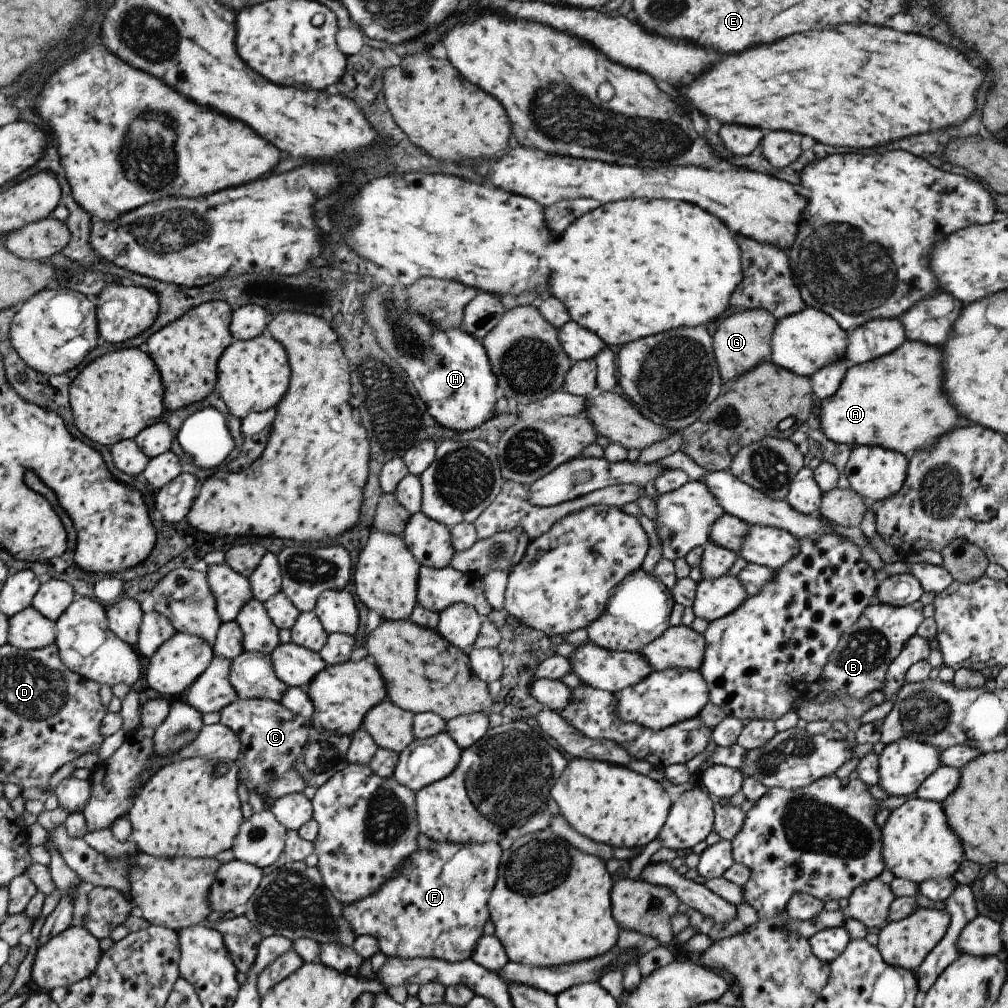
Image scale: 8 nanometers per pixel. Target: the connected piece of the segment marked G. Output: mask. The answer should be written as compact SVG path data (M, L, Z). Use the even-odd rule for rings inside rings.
M745 309L720 318L711 328L712 349L723 383L744 375L770 356L770 340L777 320L765 309Z

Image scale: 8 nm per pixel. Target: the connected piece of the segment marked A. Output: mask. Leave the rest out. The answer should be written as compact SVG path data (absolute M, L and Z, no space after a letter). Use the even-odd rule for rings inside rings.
M905 340L900 347L866 363L849 365L841 384L820 406L820 429L828 439L856 447L869 445L901 453L906 460L917 450L929 452L939 436L947 434L959 420L955 408L947 402L943 388L939 348Z

